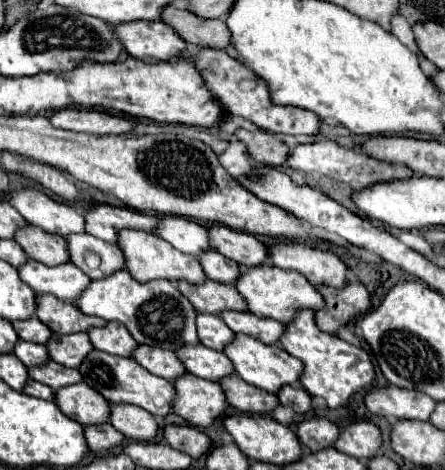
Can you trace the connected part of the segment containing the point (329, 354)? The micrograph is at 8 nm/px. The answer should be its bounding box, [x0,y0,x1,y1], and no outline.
[280,310,376,408]

